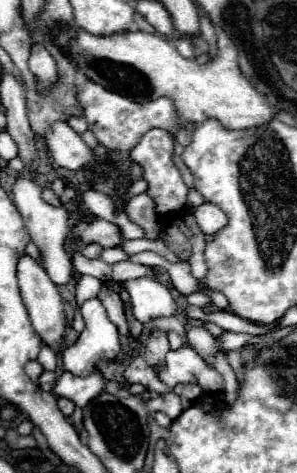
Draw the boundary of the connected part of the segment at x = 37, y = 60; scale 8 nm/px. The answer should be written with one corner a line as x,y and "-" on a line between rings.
34,45
34,47
32,47
30,69
32,69
32,73
38,77
38,85
40,85
40,87
50,87
50,85
58,79
56,63
54,63
52,55
50,55
42,45

